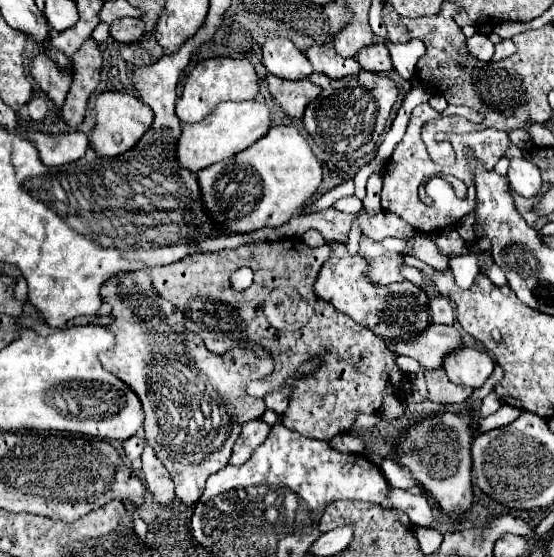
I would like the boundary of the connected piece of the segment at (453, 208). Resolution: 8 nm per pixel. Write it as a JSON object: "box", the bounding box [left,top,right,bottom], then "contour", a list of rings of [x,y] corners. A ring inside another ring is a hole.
{"box":[382,104,504,233],"contour":[[[420,104],[420,106],[416,106],[416,108],[414,108],[414,112],[412,112],[412,118],[410,118],[410,122],[408,122],[408,130],[406,130],[406,136],[404,136],[404,140],[402,140],[402,142],[400,142],[400,144],[396,146],[396,150],[394,150],[394,154],[392,154],[392,158],[390,158],[390,162],[388,162],[388,166],[386,166],[386,172],[384,172],[384,186],[382,186],[382,208],[384,208],[384,212],[392,212],[392,214],[396,214],[396,216],[400,216],[400,218],[402,218],[402,220],[404,220],[406,224],[410,224],[410,226],[412,226],[414,230],[418,230],[418,232],[420,233],[433,233],[435,231],[440,231],[440,229],[444,229],[444,226],[454,226],[454,224],[458,224],[458,222],[460,222],[460,220],[462,220],[462,218],[464,218],[464,216],[466,216],[468,212],[472,212],[472,210],[474,210],[474,200],[476,200],[476,192],[474,192],[474,182],[472,182],[472,174],[470,174],[470,172],[468,172],[468,168],[466,168],[466,158],[464,158],[464,146],[470,146],[470,148],[474,148],[474,152],[478,154],[478,148],[484,148],[484,144],[482,144],[482,140],[478,138],[478,134],[488,134],[488,148],[504,148],[504,146],[500,146],[500,130],[494,130],[494,128],[484,128],[484,130],[480,130],[480,132],[468,132],[467,134],[462,134],[462,135],[448,135],[448,138],[451,140],[454,150],[456,150],[456,162],[454,162],[454,166],[452,166],[452,168],[448,170],[448,174],[452,174],[452,176],[456,176],[458,180],[462,180],[462,182],[466,184],[466,188],[468,188],[468,196],[466,196],[464,200],[457,198],[452,186],[444,178],[442,177],[432,178],[432,176],[440,176],[440,174],[444,174],[446,170],[442,170],[442,168],[440,168],[438,164],[434,164],[434,162],[430,160],[430,156],[428,156],[428,152],[426,152],[426,146],[424,146],[424,144],[422,144],[422,140],[420,140],[420,128],[422,128],[422,124],[424,124],[426,120],[430,120],[430,118],[438,118],[438,116],[448,116],[448,114],[460,114],[460,116],[464,116],[464,118],[478,118],[478,122],[480,122],[480,114],[478,114],[476,110],[470,110],[470,108],[462,108],[462,106],[448,106],[448,108],[444,110],[444,112],[436,112],[434,108],[430,108],[430,104]],[[428,178],[432,178],[432,179],[430,179],[425,184],[425,190],[434,202],[432,206],[426,206],[426,204],[422,204],[422,200],[418,198],[418,186],[420,186],[420,184],[422,184],[424,180],[428,180]]]}

